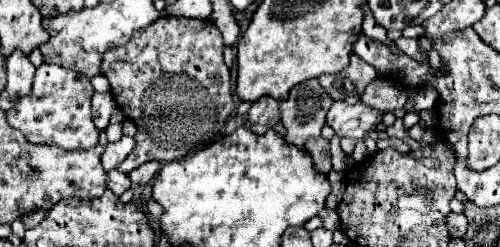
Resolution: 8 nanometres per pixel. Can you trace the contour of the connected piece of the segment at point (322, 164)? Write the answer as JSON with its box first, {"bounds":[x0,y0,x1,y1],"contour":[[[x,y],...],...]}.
{"bounds":[306,139,332,175],"contour":[[[312,139],[306,145],[306,151],[310,153],[312,161],[314,161],[314,169],[318,173],[328,175],[332,171],[332,163],[330,163],[330,141],[326,139]]]}

